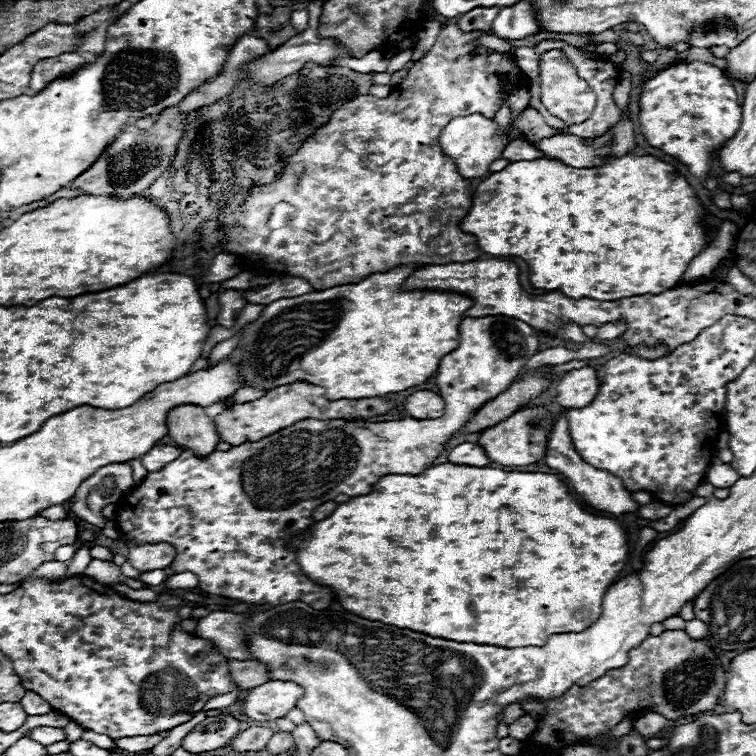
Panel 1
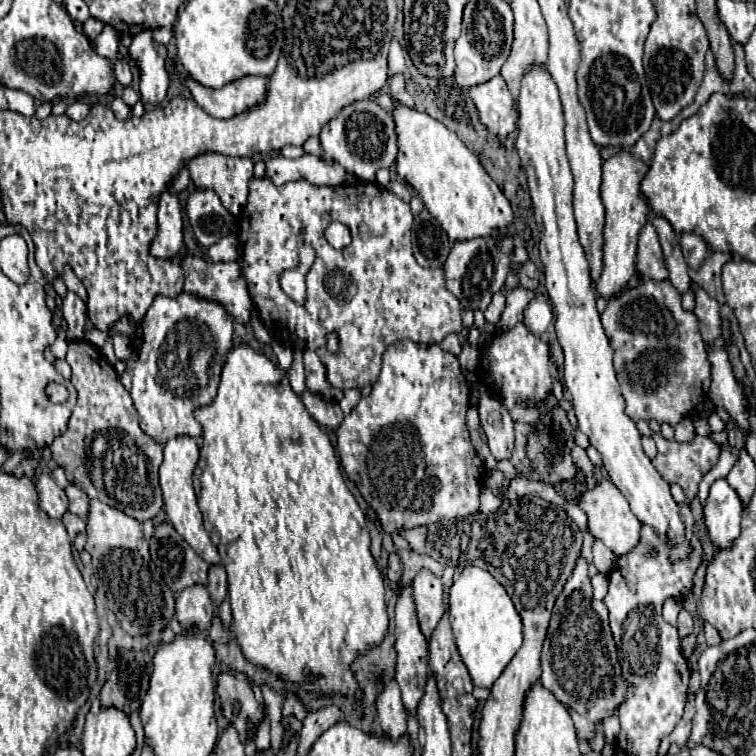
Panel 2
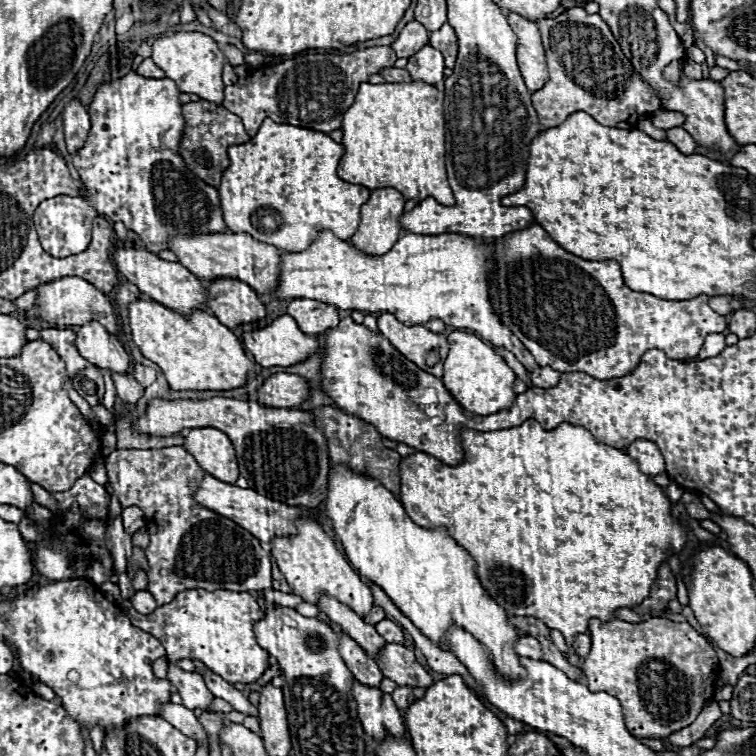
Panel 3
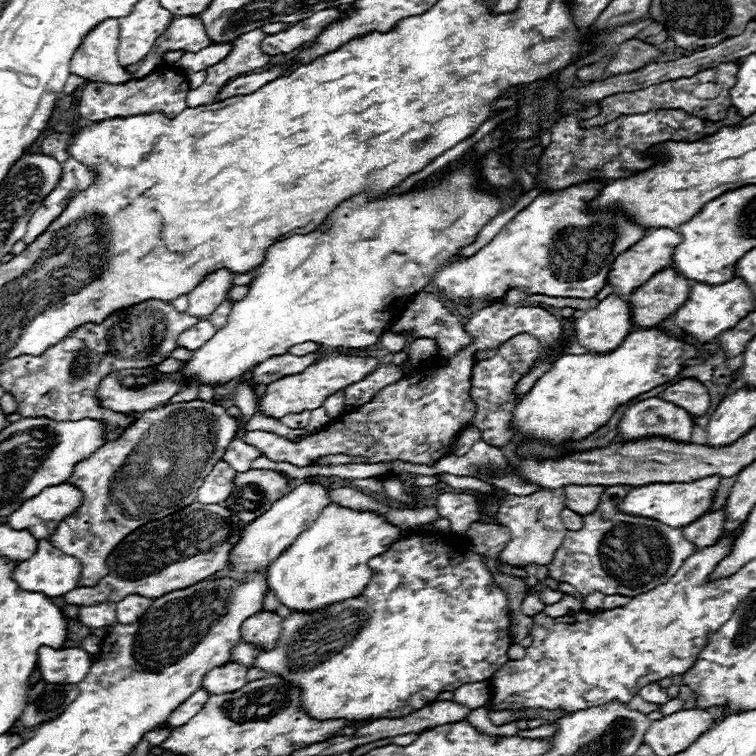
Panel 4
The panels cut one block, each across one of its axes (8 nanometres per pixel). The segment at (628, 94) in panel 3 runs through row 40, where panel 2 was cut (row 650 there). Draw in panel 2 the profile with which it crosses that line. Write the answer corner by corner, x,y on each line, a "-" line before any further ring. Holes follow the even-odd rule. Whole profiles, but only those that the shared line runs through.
584,558
578,560
554,604
548,636
542,648
540,684
572,714
578,738
584,744
590,744
602,720
612,716
624,702
628,682
620,672
618,650
608,626
608,608
592,596
588,564

